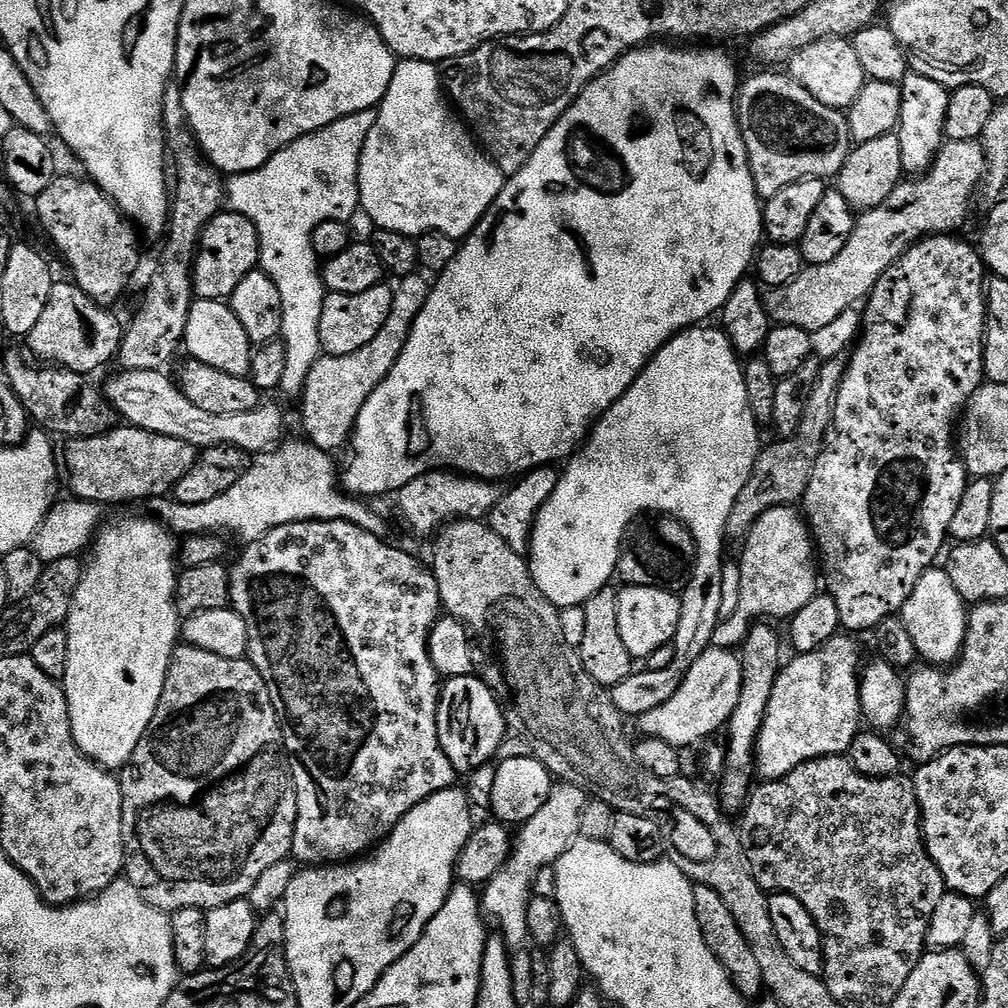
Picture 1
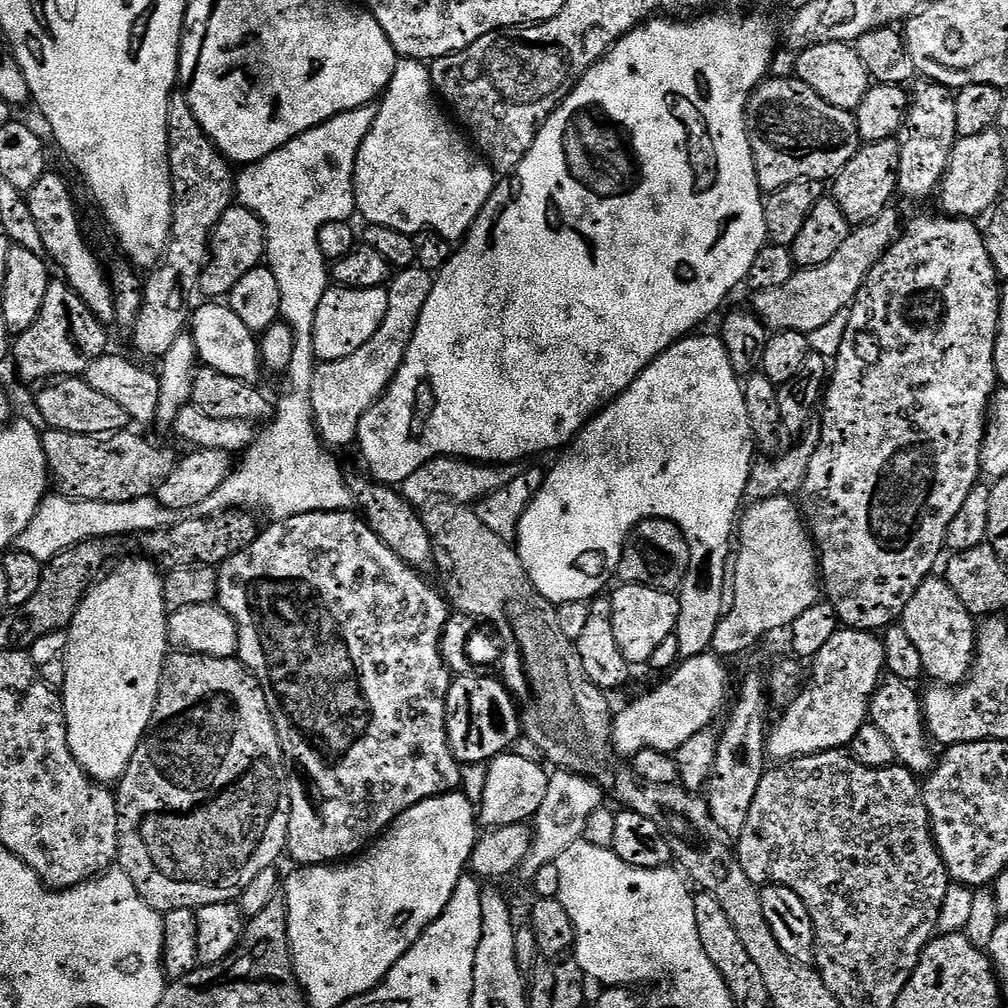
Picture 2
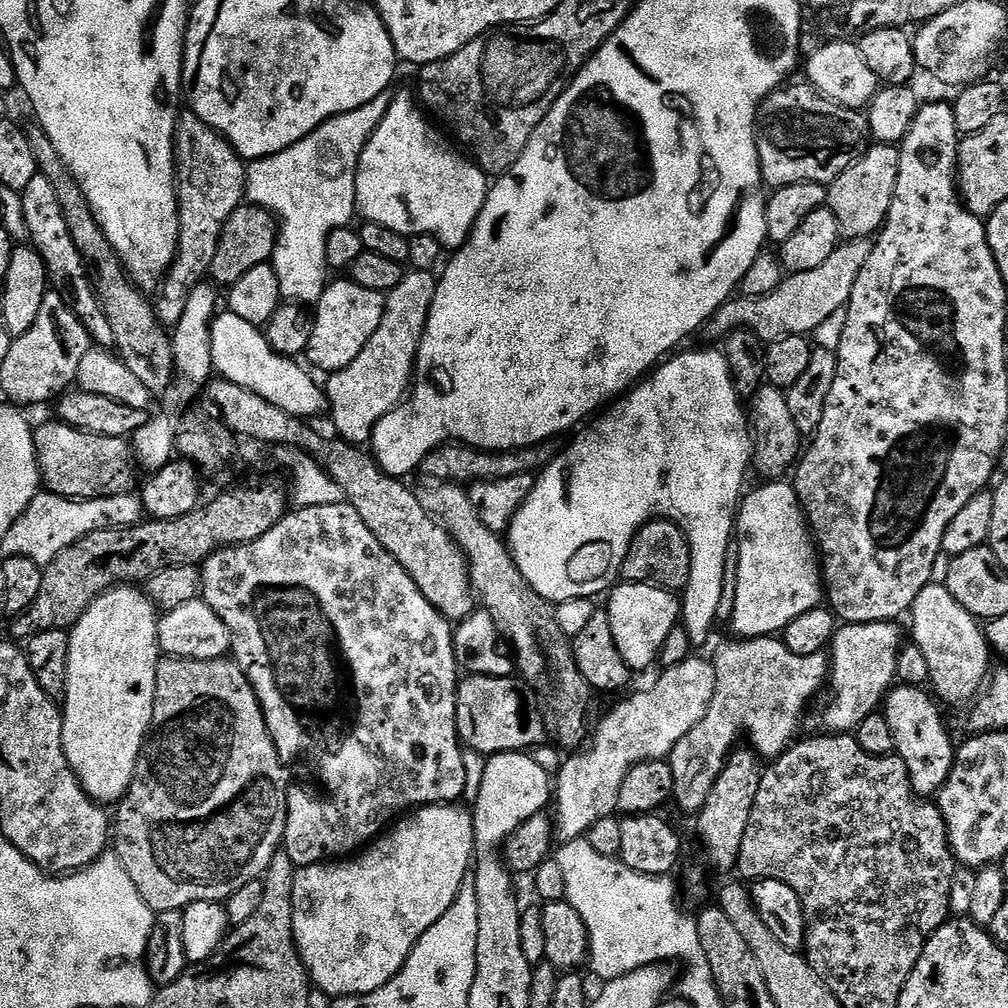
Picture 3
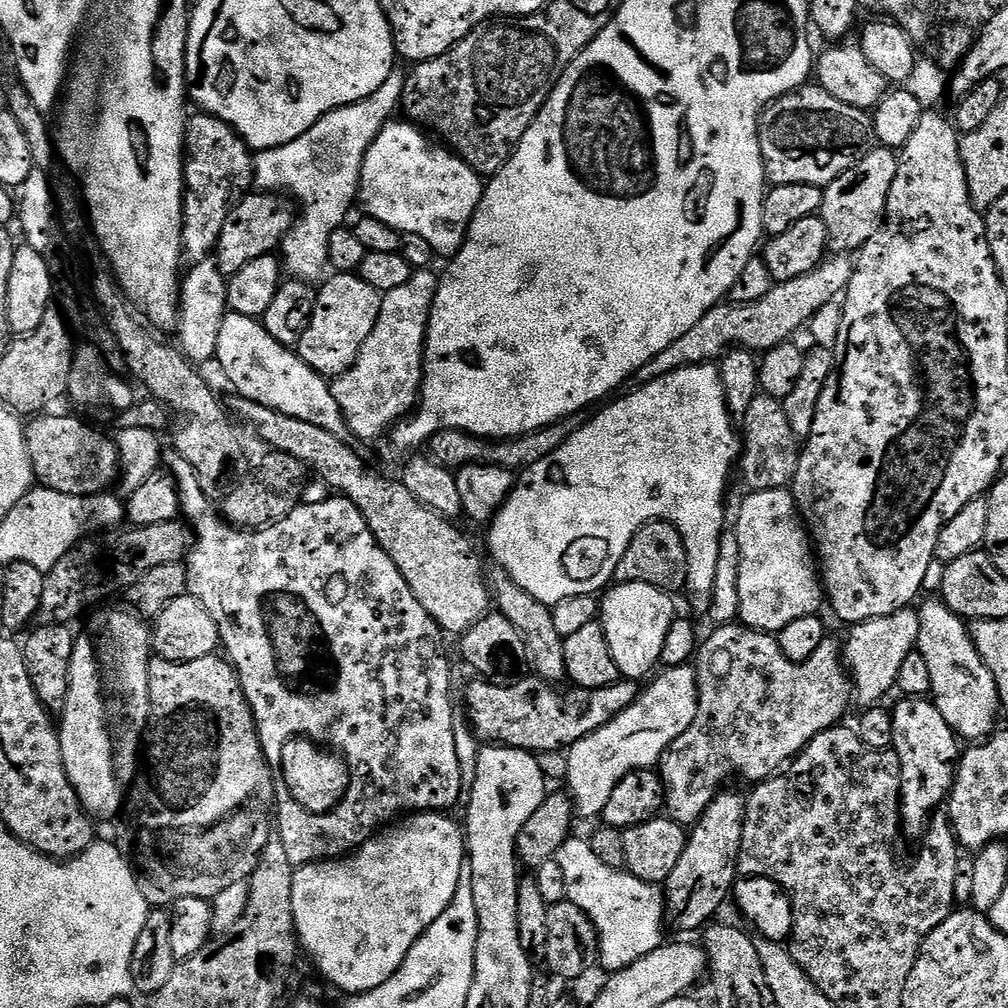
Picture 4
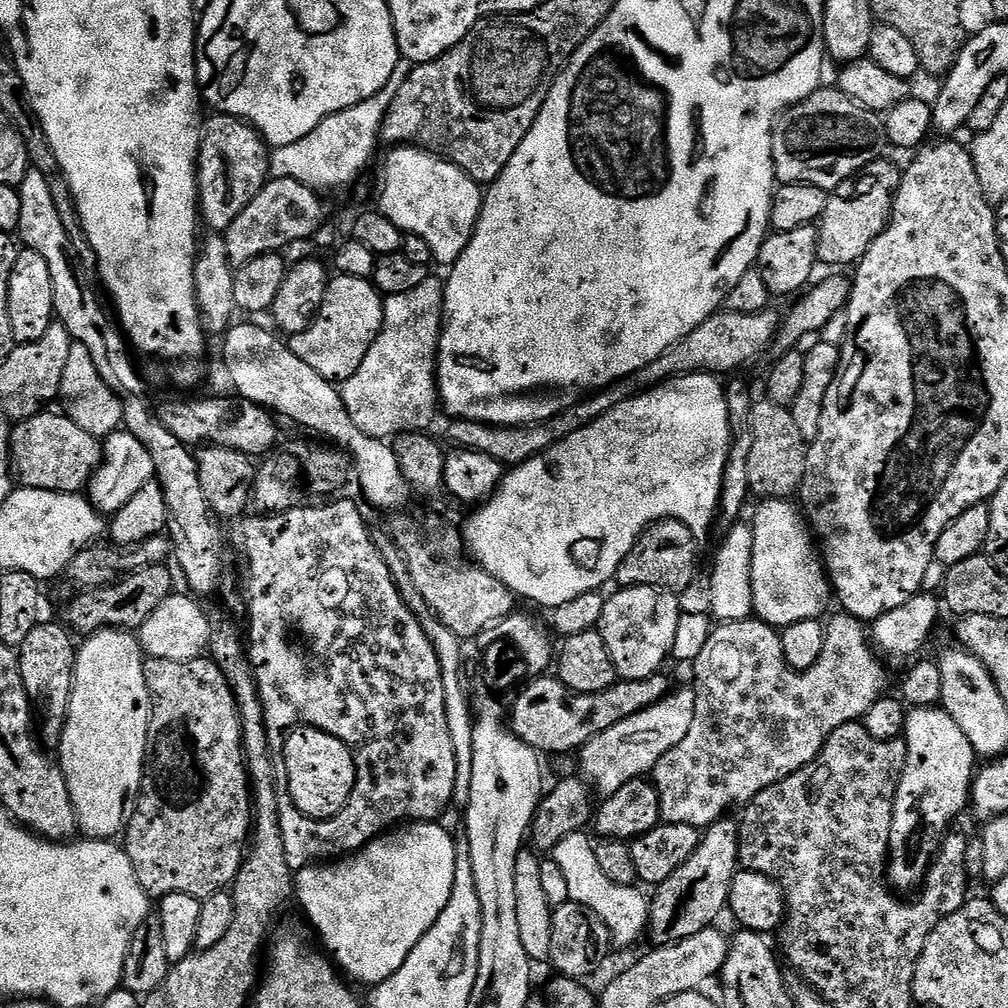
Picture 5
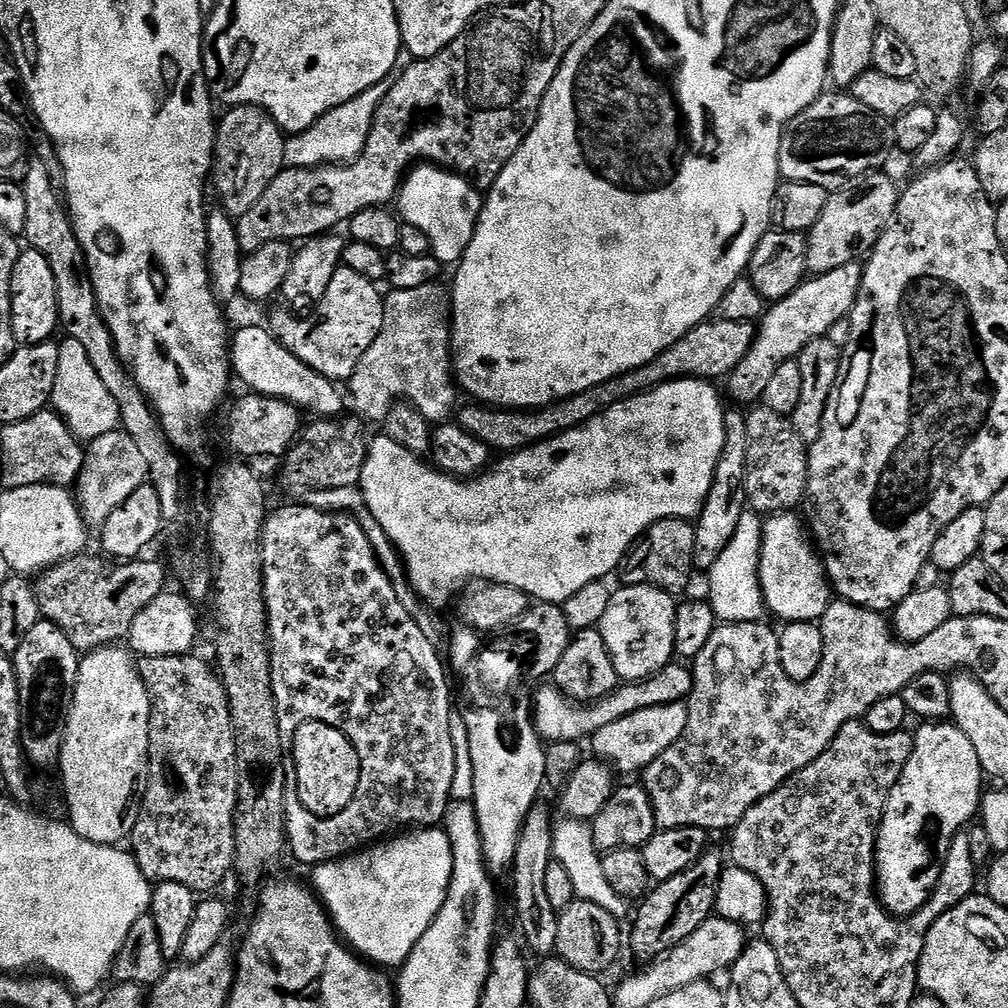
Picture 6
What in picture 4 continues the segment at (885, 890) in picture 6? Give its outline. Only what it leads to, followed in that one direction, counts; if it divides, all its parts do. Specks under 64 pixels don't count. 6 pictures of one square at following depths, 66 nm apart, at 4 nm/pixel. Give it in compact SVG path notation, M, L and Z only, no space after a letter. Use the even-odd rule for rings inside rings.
M904 698L901 704L892 712L892 725L894 726L894 751L900 760L900 806L902 809L902 824L905 829L912 832L923 833L926 821L933 815L936 807L943 805L952 791L952 783L956 780L956 769L962 755L959 748L958 737L953 732L946 718L938 714L935 704L928 698Z

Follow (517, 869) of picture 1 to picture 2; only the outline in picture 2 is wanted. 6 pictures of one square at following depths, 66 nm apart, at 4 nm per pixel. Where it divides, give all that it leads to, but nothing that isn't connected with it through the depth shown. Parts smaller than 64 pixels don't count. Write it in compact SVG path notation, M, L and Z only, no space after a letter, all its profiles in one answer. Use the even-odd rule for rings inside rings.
M556 770L549 775L546 798L534 817L532 849L519 870L521 877L531 878L535 872L542 870L542 866L555 864L558 857L574 846L574 842L582 839L590 814L605 803L604 792L596 784L599 783L595 779L579 776L576 772Z

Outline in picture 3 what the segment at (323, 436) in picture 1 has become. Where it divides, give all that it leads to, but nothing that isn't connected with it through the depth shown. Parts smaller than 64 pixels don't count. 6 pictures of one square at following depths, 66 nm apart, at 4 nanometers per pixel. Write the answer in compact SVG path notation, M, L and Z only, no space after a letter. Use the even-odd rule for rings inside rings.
M409 271L384 302L382 326L366 342L362 354L341 372L327 377L326 395L332 420L349 444L364 446L372 439L374 426L406 399L416 370L416 355L434 302L437 277L431 272Z

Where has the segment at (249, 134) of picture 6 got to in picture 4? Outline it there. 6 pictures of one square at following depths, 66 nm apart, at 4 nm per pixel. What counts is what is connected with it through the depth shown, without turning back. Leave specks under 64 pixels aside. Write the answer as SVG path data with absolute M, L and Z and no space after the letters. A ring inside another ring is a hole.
M196 114L191 117L188 123L188 134L186 137L186 163L184 166L184 182L186 185L187 195L190 197L185 199L184 202L184 255L191 261L193 265L201 264L203 260L209 259L217 251L220 243L220 235L222 230L226 226L226 218L230 218L232 209L244 199L245 196L249 195L254 188L254 152L253 149L249 148L248 144L240 137L232 127L226 122L222 122L216 116L209 116L207 114Z

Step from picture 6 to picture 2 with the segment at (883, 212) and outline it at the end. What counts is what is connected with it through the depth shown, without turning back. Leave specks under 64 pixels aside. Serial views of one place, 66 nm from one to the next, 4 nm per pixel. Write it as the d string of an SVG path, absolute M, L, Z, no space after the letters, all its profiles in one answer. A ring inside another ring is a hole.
M899 139L883 140L873 144L864 144L842 166L842 170L831 181L830 192L838 204L842 206L843 213L848 218L849 225L859 226L878 218L893 203L892 195L898 192L900 175L898 162L900 161Z

